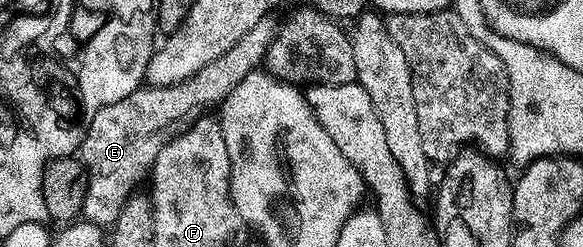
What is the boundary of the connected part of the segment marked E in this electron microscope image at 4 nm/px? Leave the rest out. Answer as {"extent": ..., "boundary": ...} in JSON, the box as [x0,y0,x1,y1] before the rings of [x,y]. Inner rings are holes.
{"extent":[79,19,271,226],"boundary":[[[268,19],[255,22],[255,26],[251,26],[227,54],[219,54],[215,62],[207,62],[207,66],[191,74],[191,78],[162,88],[140,86],[127,94],[127,98],[103,106],[89,117],[79,151],[79,160],[87,173],[85,201],[80,213],[84,219],[111,226],[115,218],[119,218],[119,210],[123,210],[123,202],[127,202],[138,185],[136,183],[152,169],[159,150],[177,135],[182,125],[202,115],[211,104],[215,106],[225,101],[227,94],[231,94],[247,74],[262,67],[271,39],[269,23]]]}

